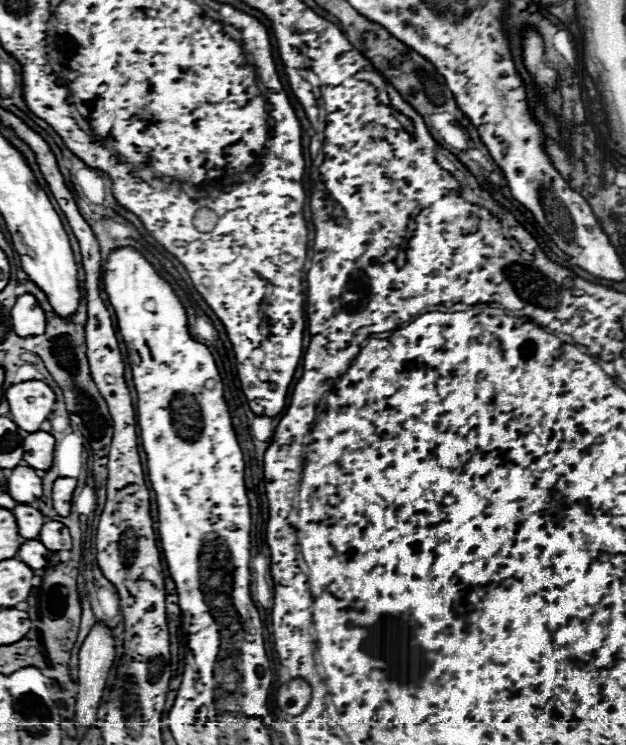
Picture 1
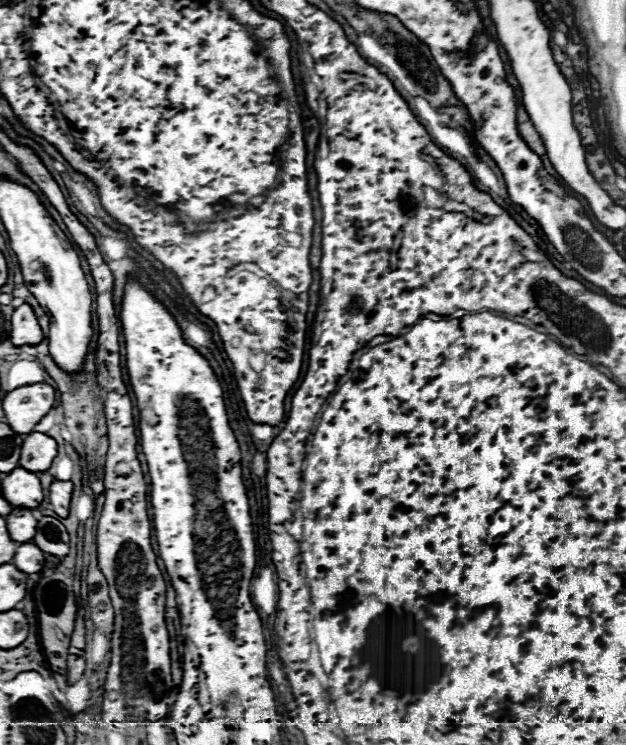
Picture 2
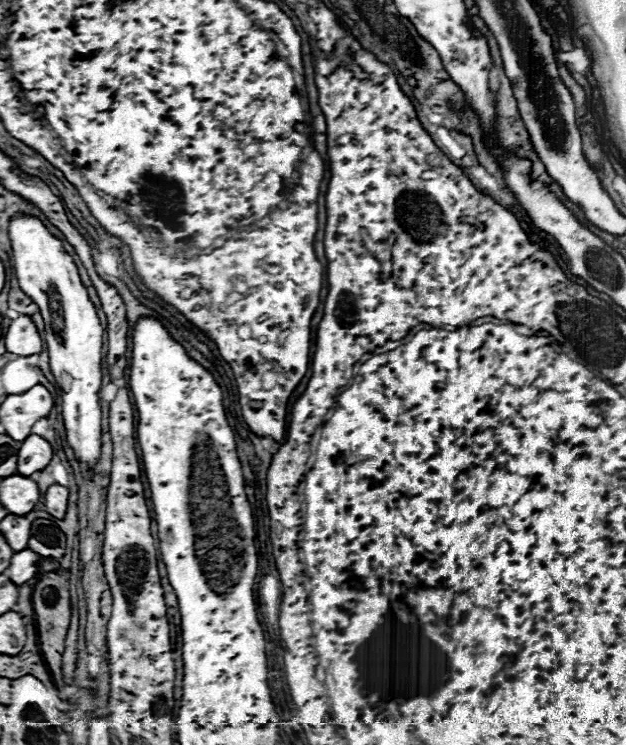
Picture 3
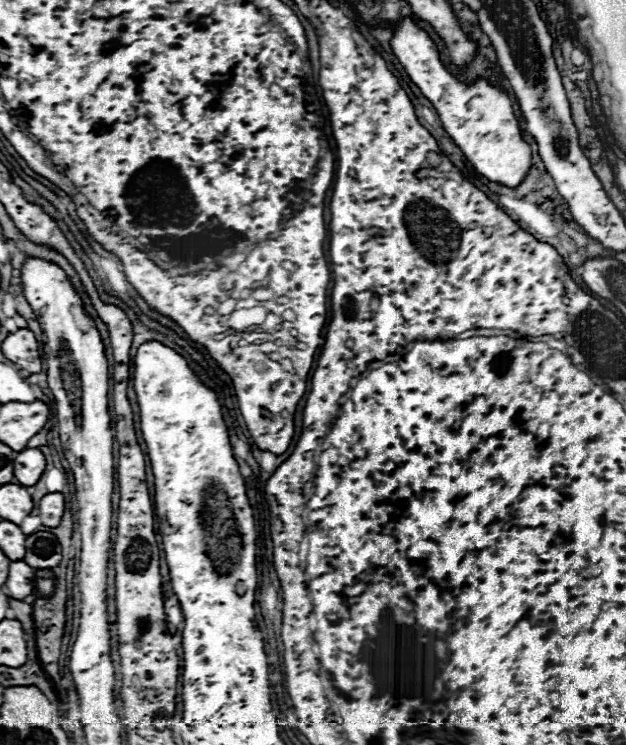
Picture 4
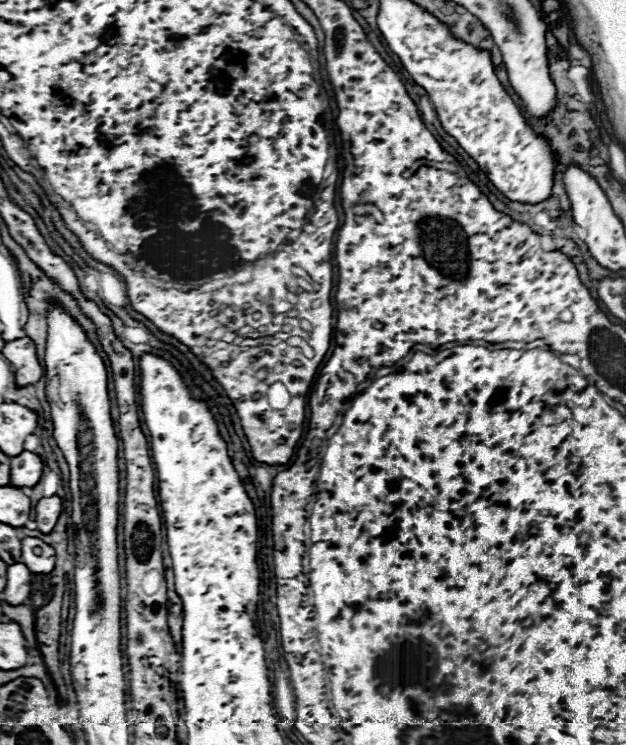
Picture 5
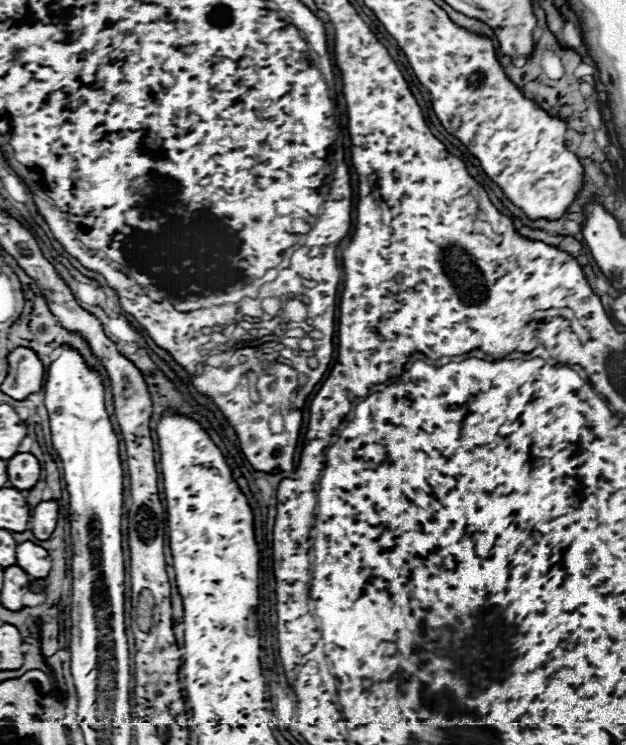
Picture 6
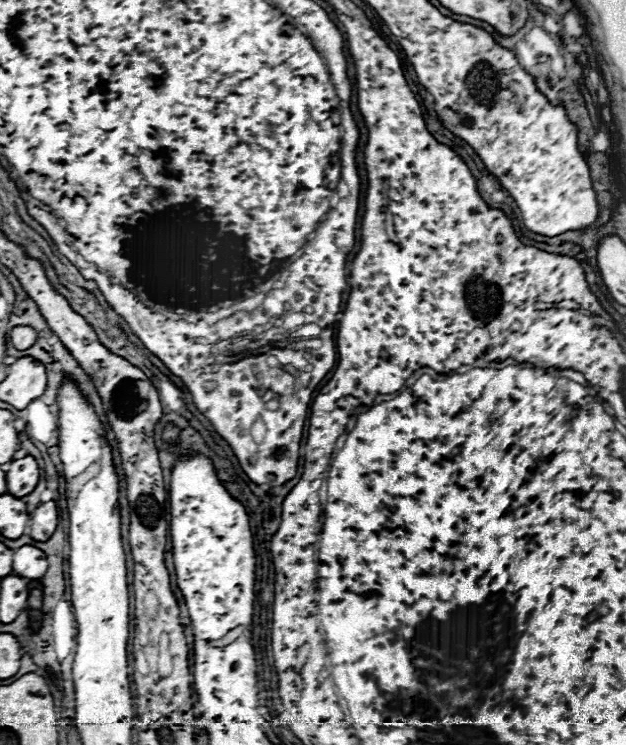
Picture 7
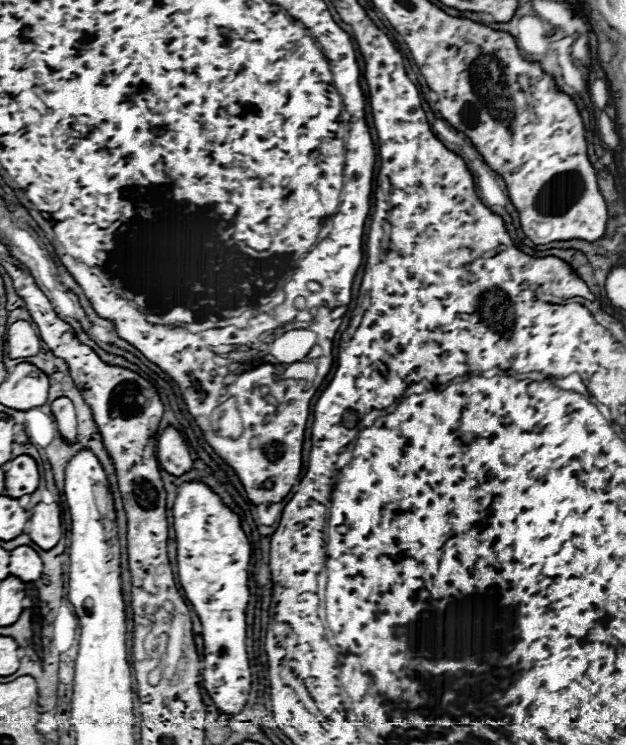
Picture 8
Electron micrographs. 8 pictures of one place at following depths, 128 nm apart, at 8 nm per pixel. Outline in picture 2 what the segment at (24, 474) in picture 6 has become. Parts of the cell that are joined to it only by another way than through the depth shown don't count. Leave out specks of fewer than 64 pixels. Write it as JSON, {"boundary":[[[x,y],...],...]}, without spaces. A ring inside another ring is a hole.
{"boundary":[[[30,432],[22,444],[20,466],[30,472],[44,472],[50,468],[54,456],[56,456],[54,438],[42,432]]]}

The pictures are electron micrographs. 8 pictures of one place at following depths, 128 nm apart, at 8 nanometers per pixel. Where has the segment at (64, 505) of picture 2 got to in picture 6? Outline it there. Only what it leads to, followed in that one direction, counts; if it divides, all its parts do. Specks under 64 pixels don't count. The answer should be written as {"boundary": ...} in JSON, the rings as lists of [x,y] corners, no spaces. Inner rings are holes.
{"boundary":[[[56,500],[40,502],[32,510],[30,522],[32,524],[31,530],[36,538],[40,538],[40,540],[50,538],[50,534],[56,528],[56,522],[58,522],[58,502]]]}

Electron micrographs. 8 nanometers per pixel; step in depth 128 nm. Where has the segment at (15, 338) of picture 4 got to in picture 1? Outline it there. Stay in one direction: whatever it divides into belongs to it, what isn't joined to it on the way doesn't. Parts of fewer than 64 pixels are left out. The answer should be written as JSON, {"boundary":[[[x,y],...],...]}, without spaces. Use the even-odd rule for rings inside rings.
{"boundary":[[[32,294],[18,296],[10,316],[12,316],[14,332],[22,338],[38,336],[38,334],[44,334],[46,330],[46,314]]]}

